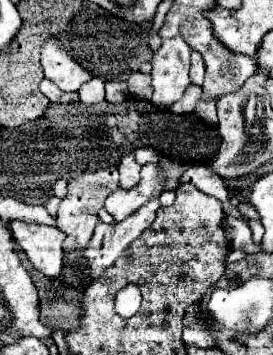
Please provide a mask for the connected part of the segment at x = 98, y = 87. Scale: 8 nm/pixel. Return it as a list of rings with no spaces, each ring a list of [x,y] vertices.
[[[95,76],[91,82],[83,84],[81,90],[79,90],[79,100],[83,104],[96,104],[105,99],[104,82]]]

